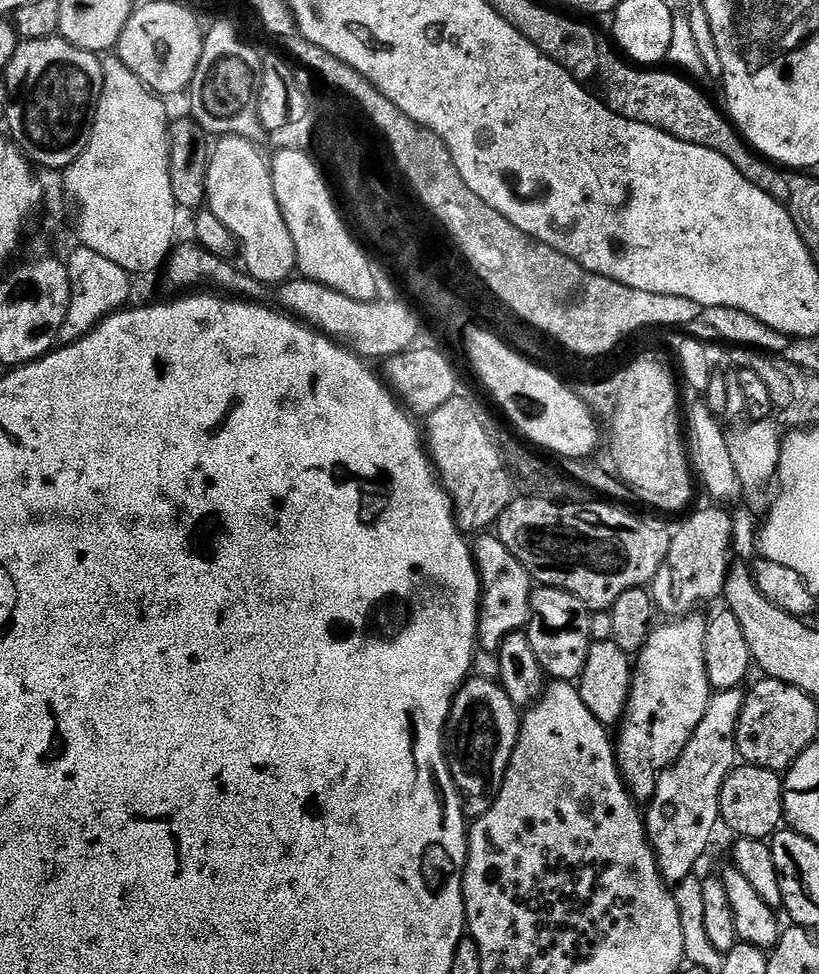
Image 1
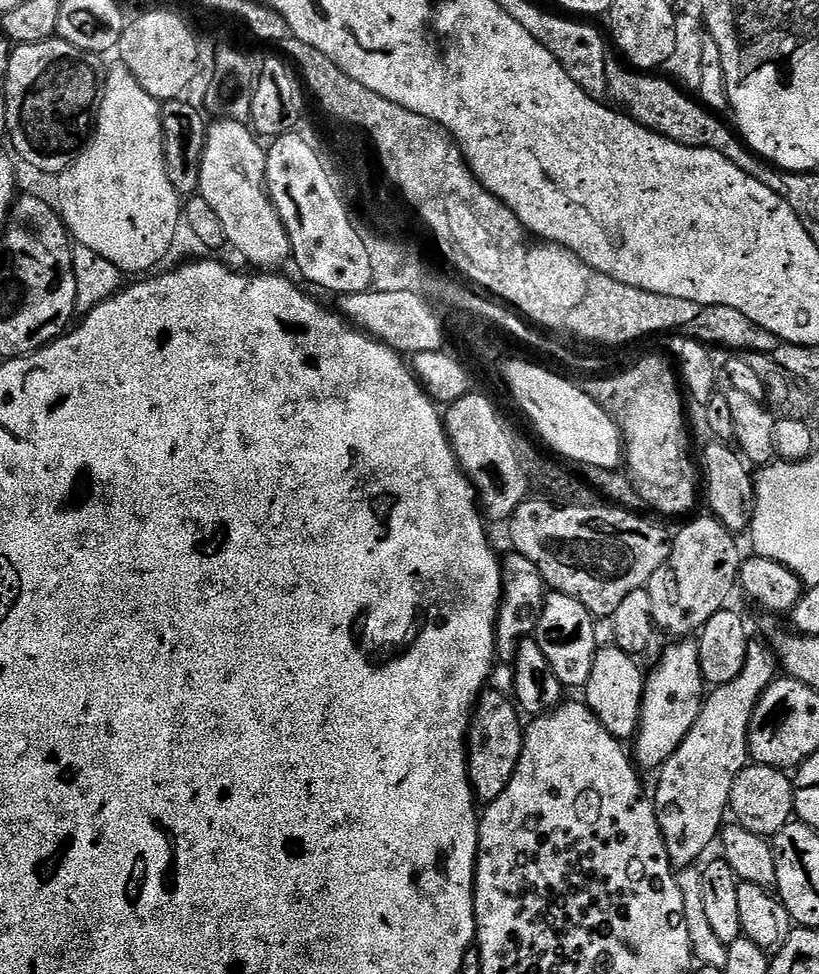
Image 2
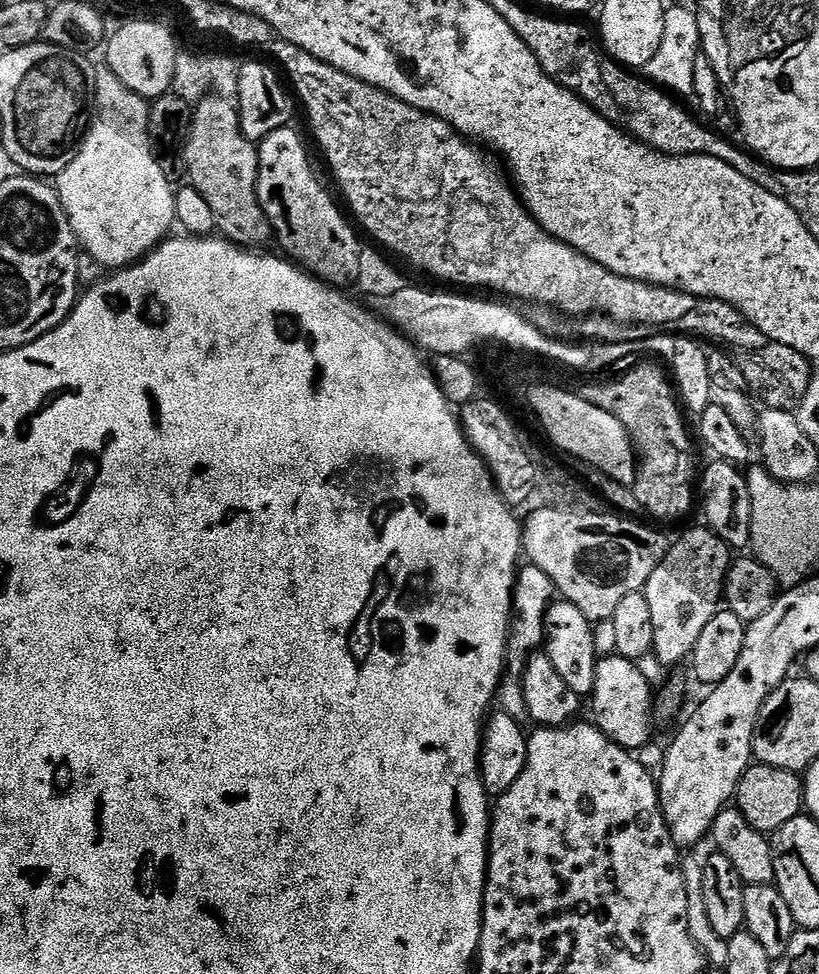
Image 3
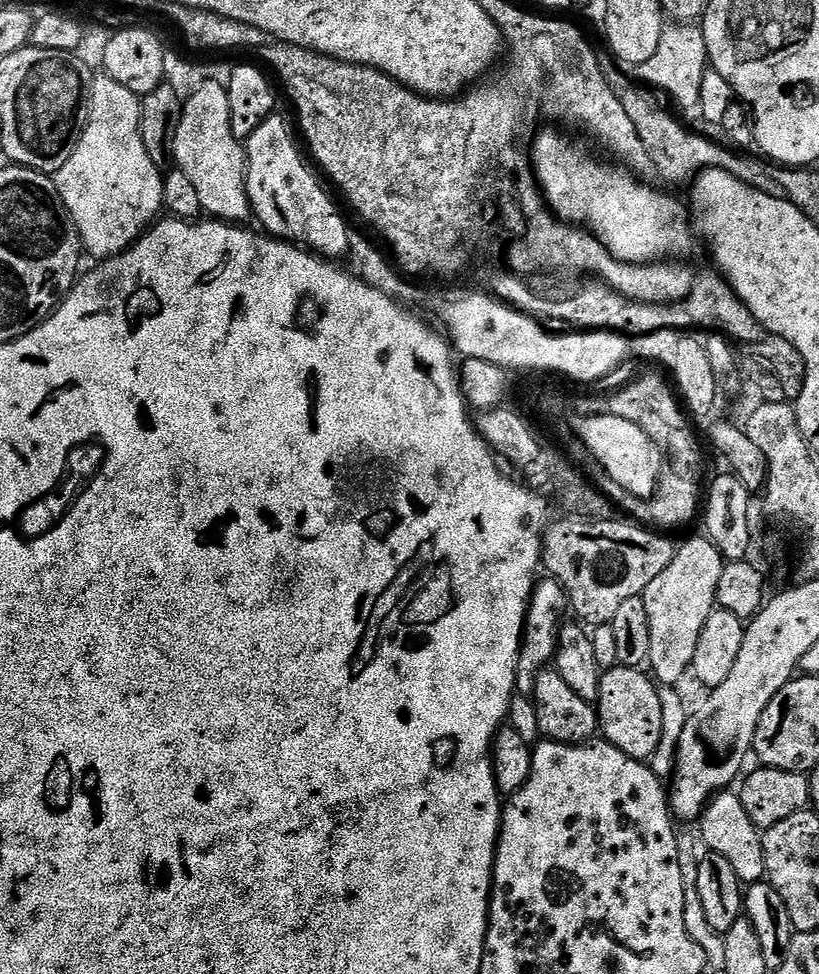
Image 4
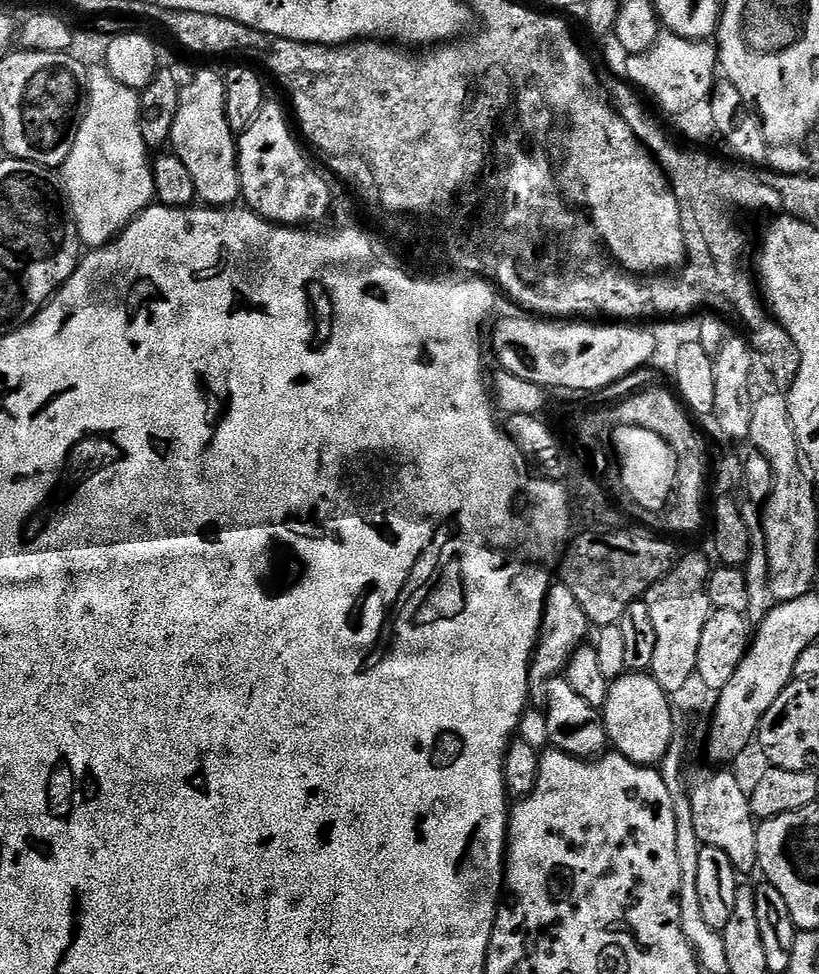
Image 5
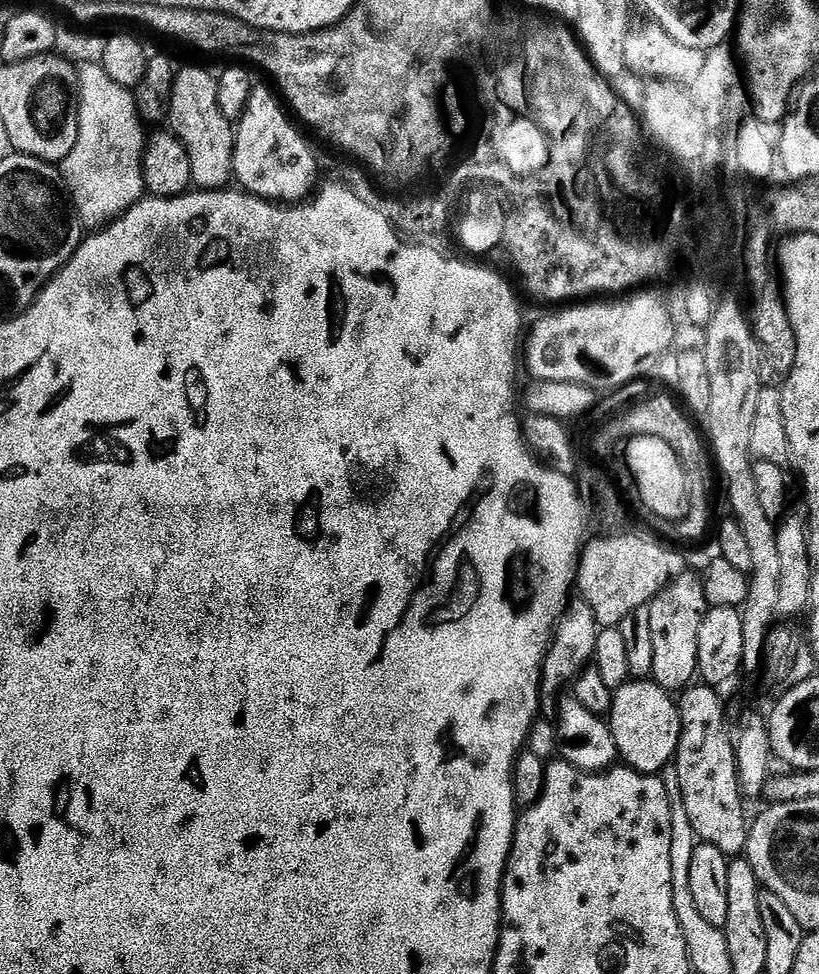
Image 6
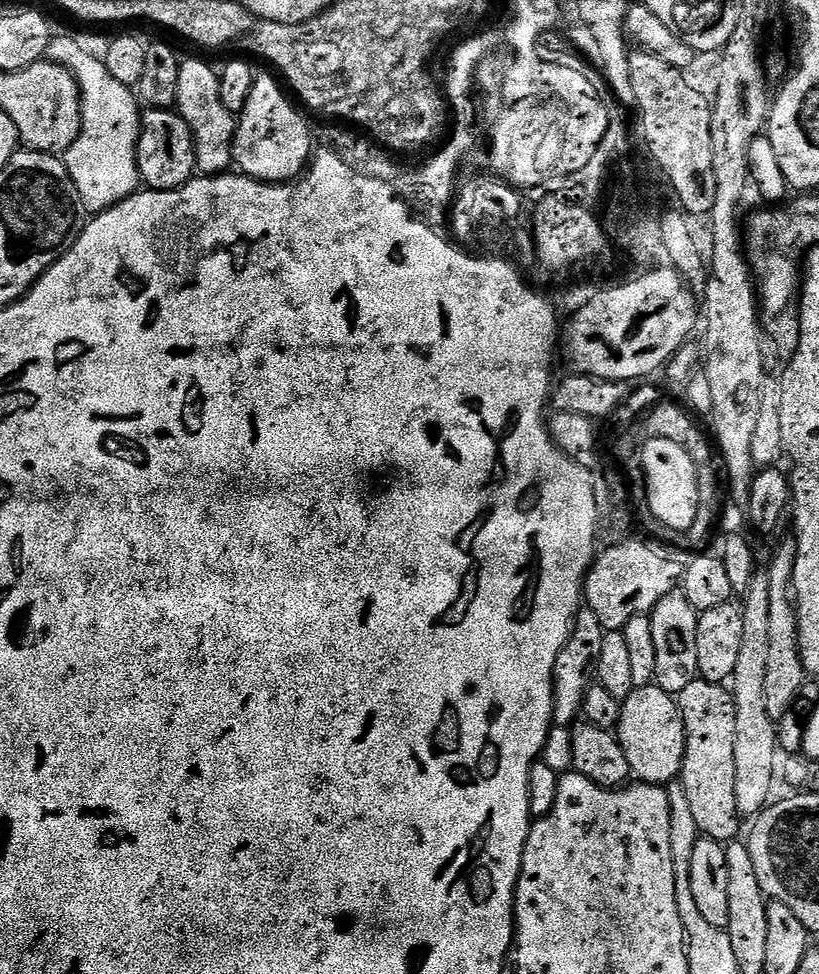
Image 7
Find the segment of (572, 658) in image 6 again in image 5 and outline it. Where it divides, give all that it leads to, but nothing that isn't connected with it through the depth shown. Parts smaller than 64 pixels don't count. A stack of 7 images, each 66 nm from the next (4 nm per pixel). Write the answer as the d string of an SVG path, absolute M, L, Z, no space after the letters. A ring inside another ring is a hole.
M562 582L553 583L544 603L543 622L540 627L540 638L532 653L531 666L528 668L529 701L533 707L544 708L544 693L549 680L563 673L567 668L575 648L585 643L590 631L585 611L578 605L573 591Z

